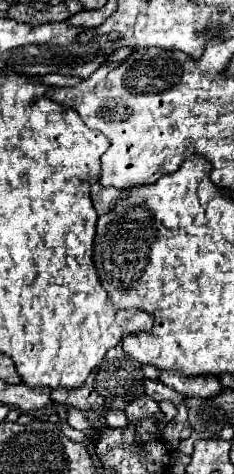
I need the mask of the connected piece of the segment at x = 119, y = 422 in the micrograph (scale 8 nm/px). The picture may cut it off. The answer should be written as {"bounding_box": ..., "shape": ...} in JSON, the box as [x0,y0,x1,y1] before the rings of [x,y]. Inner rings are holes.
{"bounding_box":[105,410,127,428],"shape":[[[109,410],[109,412],[105,414],[105,419],[110,427],[120,428],[127,425],[127,417],[124,412]]]}

